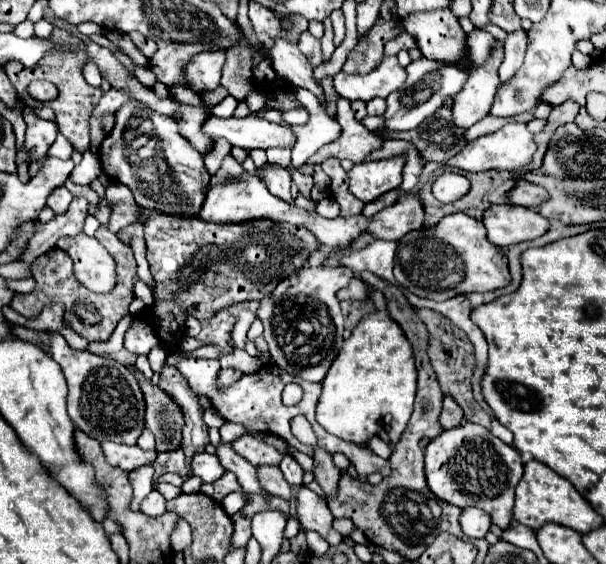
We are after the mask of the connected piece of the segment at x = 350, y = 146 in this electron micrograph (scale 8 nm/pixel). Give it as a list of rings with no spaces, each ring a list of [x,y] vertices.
[[[346,98],[338,100],[338,122],[342,126],[342,136],[336,142],[330,142],[330,144],[322,146],[312,158],[308,158],[308,164],[324,162],[330,156],[340,158],[340,160],[348,158],[354,164],[360,164],[360,162],[366,160],[368,154],[382,148],[384,140],[380,136],[372,134],[370,130],[366,130],[354,118],[354,114],[350,110],[350,102]]]

